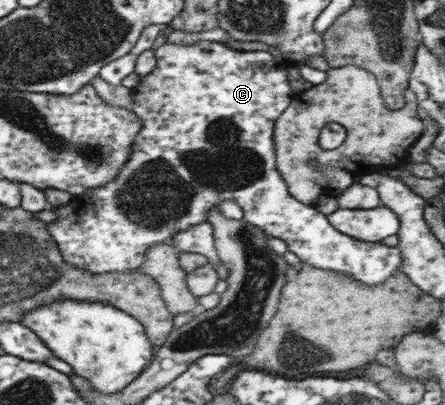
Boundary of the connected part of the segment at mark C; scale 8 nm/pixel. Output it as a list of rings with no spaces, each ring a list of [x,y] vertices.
[[[202,40],[196,44],[168,44],[165,43],[155,50],[156,66],[155,69],[146,76],[140,77],[140,82],[136,86],[134,93],[135,105],[132,108],[134,112],[144,123],[144,128],[136,136],[133,143],[133,152],[130,155],[129,162],[121,169],[120,175],[109,184],[98,189],[88,190],[82,196],[73,195],[68,204],[64,206],[50,207],[56,214],[56,219],[46,223],[52,239],[57,243],[58,249],[64,257],[66,263],[76,266],[78,269],[84,269],[96,274],[107,272],[130,273],[137,272],[140,265],[146,260],[145,253],[151,246],[160,243],[169,243],[170,239],[182,229],[200,224],[207,220],[208,211],[214,210],[214,207],[220,206],[224,200],[232,199],[242,207],[243,221],[247,226],[254,226],[266,231],[266,234],[273,238],[278,238],[287,245],[287,251],[291,251],[301,262],[308,262],[314,268],[322,270],[332,270],[344,272],[362,284],[376,286],[383,283],[388,276],[392,276],[397,269],[401,268],[402,256],[397,247],[388,247],[381,242],[362,241],[351,238],[350,236],[336,230],[327,219],[324,213],[318,211],[314,206],[308,206],[298,202],[287,190],[287,185],[282,176],[276,169],[275,143],[273,140],[273,129],[276,120],[284,113],[284,110],[291,104],[291,97],[295,93],[290,86],[286,63],[272,53],[266,51],[238,52],[234,48],[228,48],[222,43],[216,41]]]

